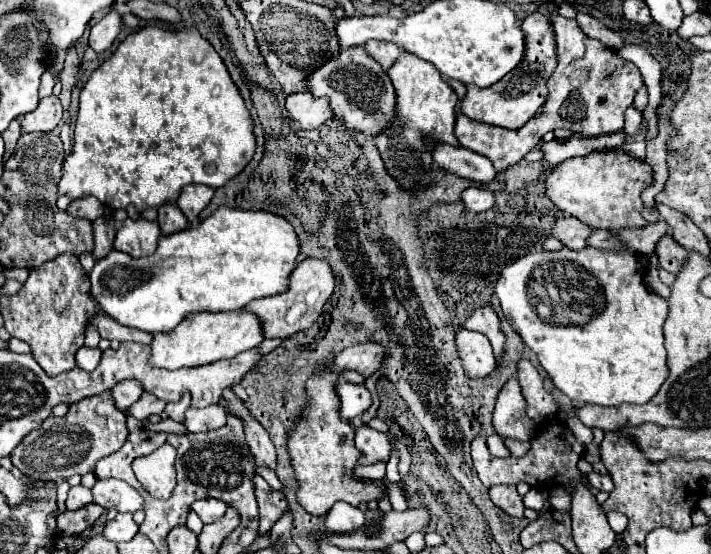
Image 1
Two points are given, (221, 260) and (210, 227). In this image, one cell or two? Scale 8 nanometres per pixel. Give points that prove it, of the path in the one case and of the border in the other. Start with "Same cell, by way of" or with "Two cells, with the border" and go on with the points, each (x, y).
Same cell, by way of (230, 253)

